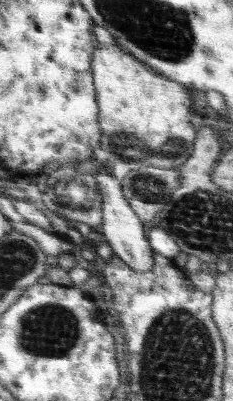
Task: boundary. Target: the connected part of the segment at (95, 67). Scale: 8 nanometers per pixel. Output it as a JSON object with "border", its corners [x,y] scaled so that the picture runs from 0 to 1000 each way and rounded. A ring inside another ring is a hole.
{"border":[[[425,107],[412,132],[399,135],[395,177],[425,264],[429,377],[498,436],[515,441],[567,424],[627,416],[747,421],[815,394],[850,342],[850,317],[858,307],[876,307],[876,297],[858,292],[858,282],[833,282],[815,232],[790,209],[687,187],[579,140],[532,132],[506,112]]]}

